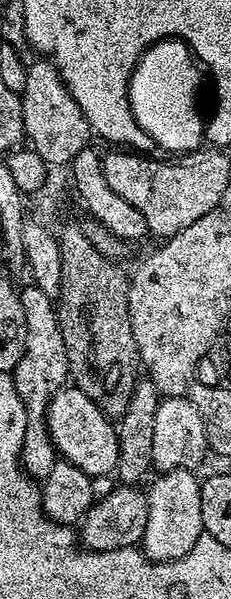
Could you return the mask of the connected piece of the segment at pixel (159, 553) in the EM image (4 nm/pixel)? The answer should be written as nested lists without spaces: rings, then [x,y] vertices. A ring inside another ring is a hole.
[[[165,470],[155,475],[152,487],[147,487],[148,515],[146,516],[146,532],[142,549],[144,555],[153,562],[169,562],[178,560],[198,544],[198,536],[205,534],[202,524],[202,492],[200,491],[201,479],[191,470]]]

